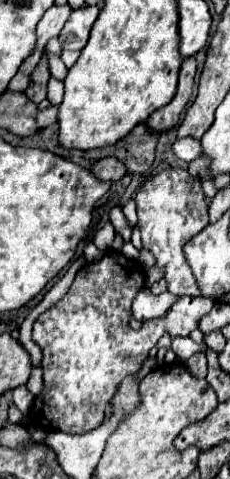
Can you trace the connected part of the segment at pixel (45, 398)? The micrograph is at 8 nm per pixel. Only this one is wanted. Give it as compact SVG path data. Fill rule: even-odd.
M110 250L102 260L80 268L66 296L38 316L32 340L44 354L44 392L36 396L38 410L32 410L32 416L44 428L68 434L82 434L98 428L122 378L140 370L160 336L188 336L198 328L200 318L214 306L210 298L182 294L164 316L144 320L140 328L132 328L132 302L144 288L144 280L140 262Z

